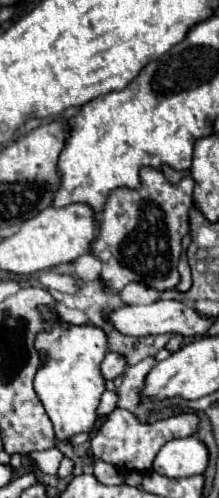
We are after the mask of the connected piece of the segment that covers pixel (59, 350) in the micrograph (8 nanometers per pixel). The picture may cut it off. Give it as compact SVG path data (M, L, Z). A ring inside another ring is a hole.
M39 306L37 310L43 322L51 324L51 330L41 330L35 336L35 350L41 358L41 366L35 374L35 392L55 426L57 440L65 442L73 434L91 432L95 426L95 410L105 392L105 380L99 368L107 354L107 334L93 324L67 324L59 320L49 306Z

